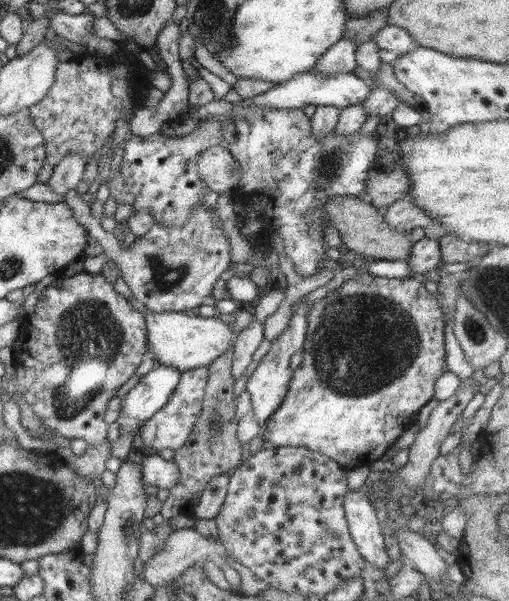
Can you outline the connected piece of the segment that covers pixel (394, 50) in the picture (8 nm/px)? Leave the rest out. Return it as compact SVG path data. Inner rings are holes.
M396 25L383 26L372 35L371 40L375 41L381 64L389 66L392 66L401 55L416 47L410 35Z

